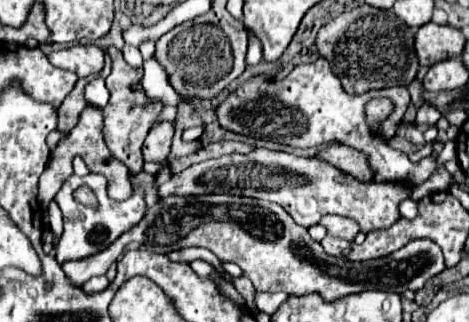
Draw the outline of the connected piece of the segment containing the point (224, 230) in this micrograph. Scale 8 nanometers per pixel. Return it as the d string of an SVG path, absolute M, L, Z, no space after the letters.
M171 195L157 201L147 211L147 215L109 249L83 261L63 263L63 271L69 283L81 287L87 283L87 279L105 275L109 265L117 261L125 245L131 241L147 243L147 249L155 253L171 253L183 247L205 247L221 261L237 263L257 291L283 291L295 295L319 293L325 301L335 301L339 297L369 289L393 291L399 295L407 289L417 291L425 285L427 279L445 269L443 253L437 245L399 249L383 259L353 263L327 255L323 247L309 237L307 229L297 225L291 215L277 203L237 195Z

